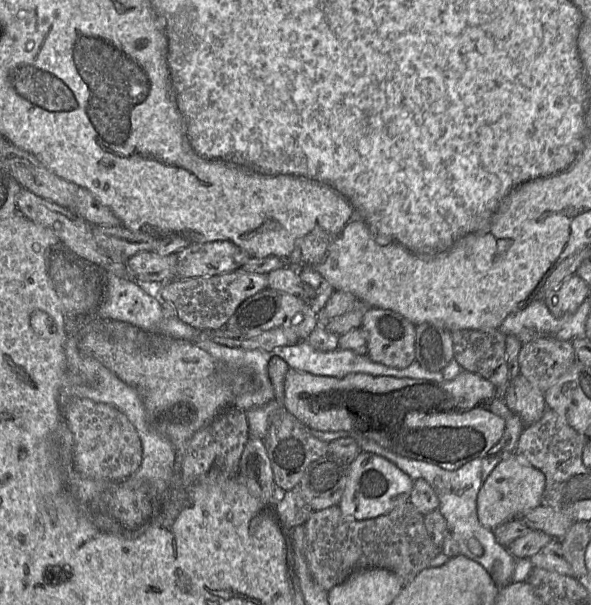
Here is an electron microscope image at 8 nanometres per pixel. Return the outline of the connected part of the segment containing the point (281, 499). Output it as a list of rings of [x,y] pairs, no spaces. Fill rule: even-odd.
[[[296,487],[287,490],[275,489],[276,511],[281,521],[289,528],[304,524],[314,512]]]

